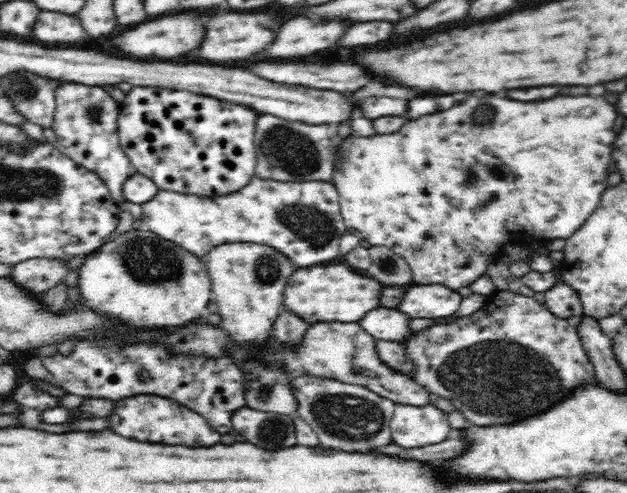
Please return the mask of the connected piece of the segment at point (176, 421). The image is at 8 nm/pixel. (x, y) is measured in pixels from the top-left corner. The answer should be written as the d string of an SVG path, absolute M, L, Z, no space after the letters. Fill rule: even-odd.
M153 394L134 395L114 402L114 412L112 416L108 416L108 422L112 432L140 442L182 444L188 448L210 448L220 442L220 434L212 426L208 426L208 422L200 414L186 408L177 400Z

